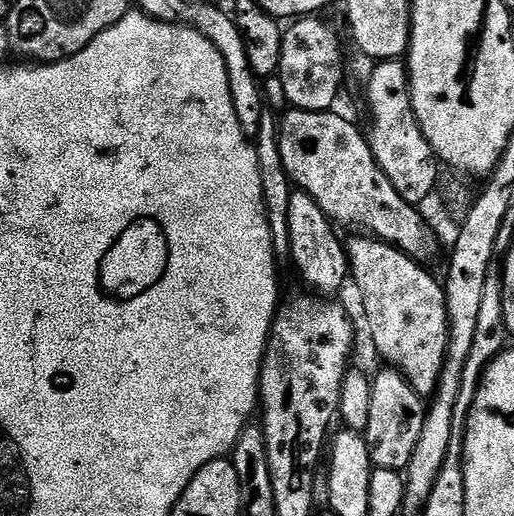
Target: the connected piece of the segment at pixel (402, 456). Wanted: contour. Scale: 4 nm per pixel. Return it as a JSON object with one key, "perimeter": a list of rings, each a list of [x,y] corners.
{"perimeter":[[[385,371],[389,372],[381,372],[372,377],[373,392],[368,396],[369,417],[363,437],[369,445],[370,458],[376,467],[401,472],[408,469],[411,454],[415,454],[415,446],[419,446],[419,434],[423,434],[427,404],[400,372]]]}

